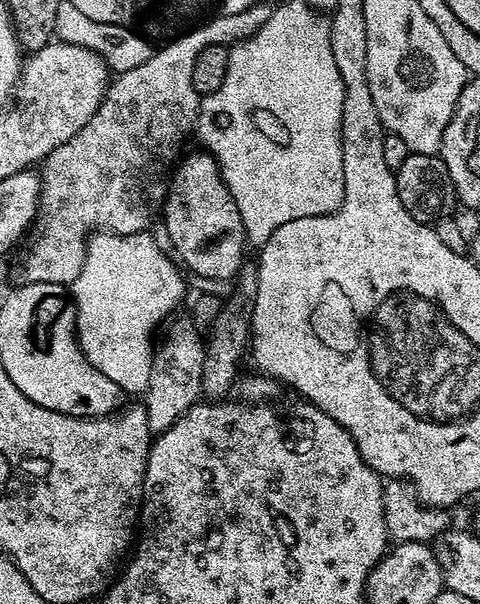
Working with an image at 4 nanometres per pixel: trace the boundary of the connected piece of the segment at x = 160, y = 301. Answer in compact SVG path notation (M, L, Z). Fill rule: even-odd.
M97 231L89 239L88 257L82 266L82 274L78 274L76 281L70 285L72 302L76 305L76 336L80 340L82 354L86 354L94 370L102 370L102 374L106 374L110 382L118 382L125 394L147 392L154 357L152 335L155 334L156 327L158 332L161 325L177 311L175 308L179 306L180 299L186 295L186 280L182 274L180 277L181 269L177 261L171 255L168 257L160 249L159 242L148 235L152 234L142 231L119 236L113 232Z

